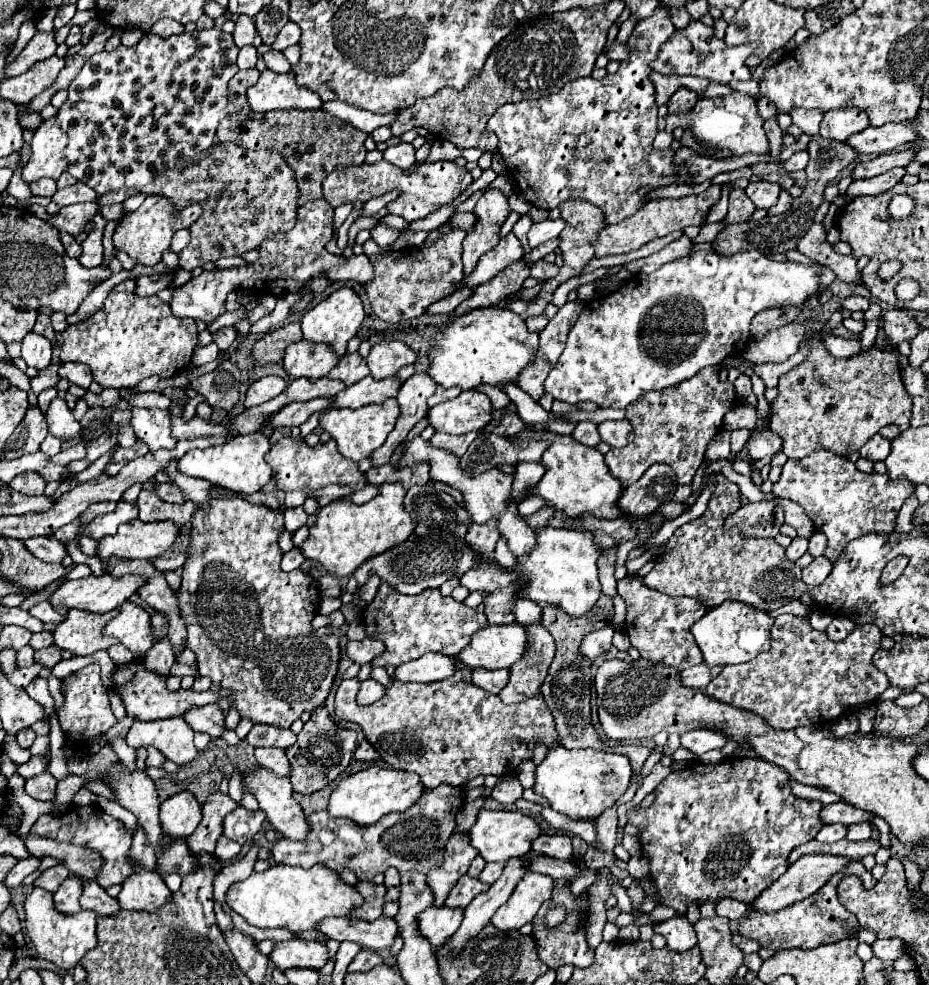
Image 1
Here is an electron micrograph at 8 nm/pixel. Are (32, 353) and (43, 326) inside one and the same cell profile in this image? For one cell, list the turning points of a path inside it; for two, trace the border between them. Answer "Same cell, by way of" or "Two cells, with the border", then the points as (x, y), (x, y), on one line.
Two cells, with the border (33, 330), (35, 333), (38, 333), (39, 335), (43, 335), (43, 337), (46, 337), (52, 343)

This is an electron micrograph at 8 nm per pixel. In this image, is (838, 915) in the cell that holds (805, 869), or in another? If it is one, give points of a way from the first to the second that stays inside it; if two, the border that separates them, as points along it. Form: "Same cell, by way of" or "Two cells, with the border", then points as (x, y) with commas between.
Two cells, with the border (770, 913), (785, 910), (785, 907), (793, 906), (795, 903), (810, 897), (823, 887), (833, 875), (844, 871), (849, 866), (851, 860)

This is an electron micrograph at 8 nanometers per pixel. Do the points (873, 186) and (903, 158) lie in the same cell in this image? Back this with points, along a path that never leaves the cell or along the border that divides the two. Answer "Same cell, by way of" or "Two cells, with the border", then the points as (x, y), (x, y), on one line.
Two cells, with the border (854, 180), (870, 179), (871, 177), (882, 175), (883, 173), (886, 173), (887, 171), (890, 171), (891, 169), (897, 167), (906, 168)

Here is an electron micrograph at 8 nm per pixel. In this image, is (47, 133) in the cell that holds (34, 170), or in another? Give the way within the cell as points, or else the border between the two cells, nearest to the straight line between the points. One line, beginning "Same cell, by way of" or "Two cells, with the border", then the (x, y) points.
Same cell, by way of (41, 152)

